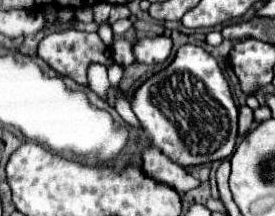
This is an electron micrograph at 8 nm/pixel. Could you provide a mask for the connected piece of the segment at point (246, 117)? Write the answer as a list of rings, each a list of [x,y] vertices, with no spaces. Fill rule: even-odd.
[[[249,106],[239,108],[239,134],[245,136],[253,126],[253,110]]]

